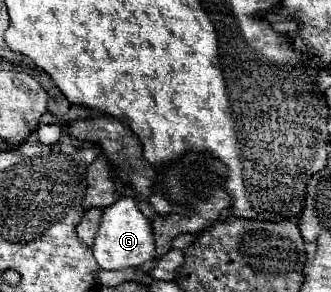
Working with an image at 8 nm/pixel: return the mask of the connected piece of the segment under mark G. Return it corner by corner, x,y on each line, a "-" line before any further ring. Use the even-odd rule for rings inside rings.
123,196
103,210
101,224
93,244
93,256
103,270
137,268
143,262
153,260
153,254
155,254
155,240
153,240
151,224
137,208
133,196

